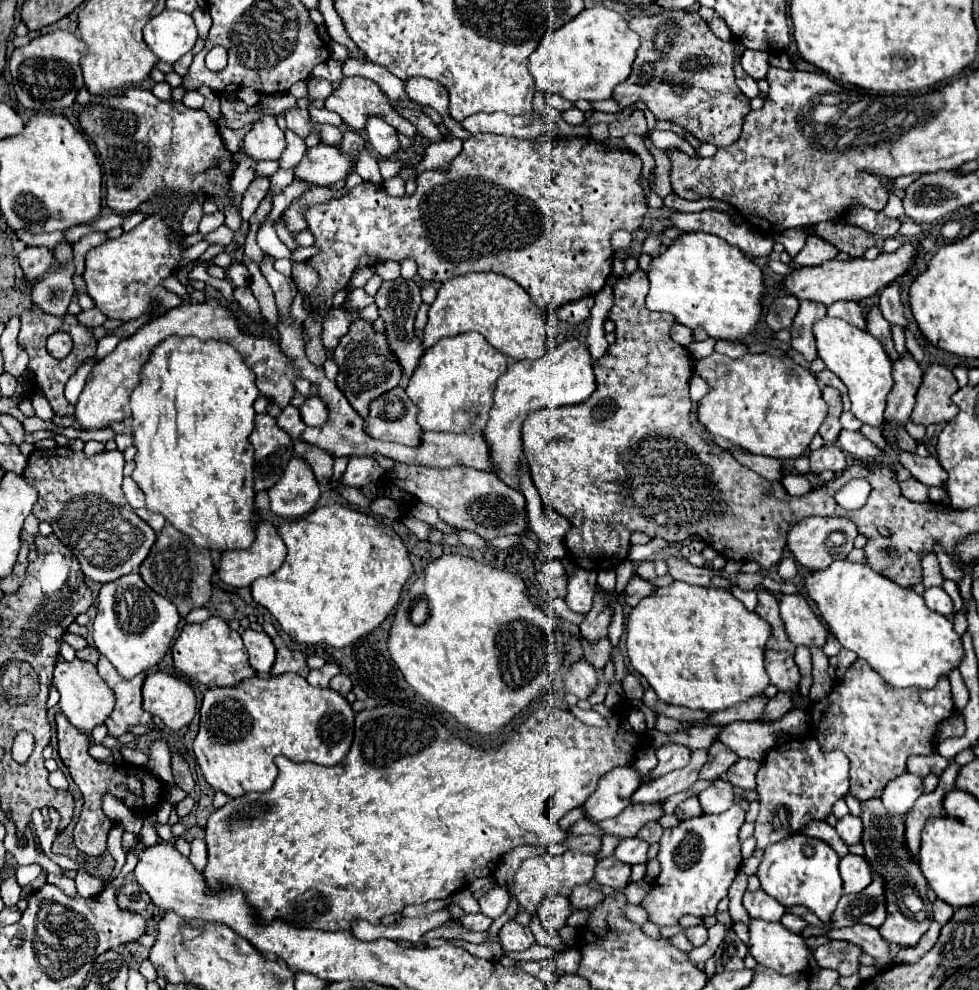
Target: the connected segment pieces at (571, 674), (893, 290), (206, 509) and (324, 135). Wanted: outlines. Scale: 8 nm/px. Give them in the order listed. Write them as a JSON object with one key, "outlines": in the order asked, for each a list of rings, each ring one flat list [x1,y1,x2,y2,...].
{"outlines":[[[586,660,574,664,566,674,564,688,566,688,566,692,576,694,582,700,590,698,594,694,594,690,598,688,598,668,594,668]],[[898,282,888,284,882,294,880,294,880,310,884,314,884,318,890,324,898,324,898,326,906,326,908,320,904,318,904,308,900,302,900,294,898,294]],[[170,336,154,348,142,368,140,384,130,396,134,446,138,450,132,478,146,494,146,510,162,514,198,548,228,552,246,550,254,542,256,508,250,506,254,496,248,496,244,488,244,462,254,462,254,448,248,440,256,416,252,404,260,394,254,380,254,372,230,344]],[[316,126,316,130,320,132,320,142,322,144,334,144,339,148,340,140,342,139,342,130,340,128,332,126]]]}

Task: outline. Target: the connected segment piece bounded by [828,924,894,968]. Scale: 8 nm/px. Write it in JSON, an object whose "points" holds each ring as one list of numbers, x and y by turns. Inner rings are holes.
{"points":[[854,924,854,926,848,926,848,928,834,928,834,930,828,932,828,936,862,946,866,950,866,954,876,958,878,968,884,968,894,960,894,956,890,954,888,942,878,934,878,930,874,926]]}

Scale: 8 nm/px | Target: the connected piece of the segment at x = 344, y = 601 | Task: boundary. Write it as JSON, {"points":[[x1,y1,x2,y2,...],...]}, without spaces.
{"points":[[322,506,300,520,278,526,282,540,286,540,286,562,270,576,258,578,250,590,258,604,268,608,282,630,300,644,328,644,344,648,376,630,388,614,398,606,406,580,414,574,408,550,393,529,379,523,372,516,352,510,350,506]]}

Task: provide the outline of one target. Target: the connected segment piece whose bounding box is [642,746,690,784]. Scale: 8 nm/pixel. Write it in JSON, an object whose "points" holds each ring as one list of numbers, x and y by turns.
{"points":[[660,746,656,754,660,754,660,764,654,770,650,770,650,774,642,780,644,784,668,774,670,770,688,766,690,762,690,750,686,750,686,746]]}

